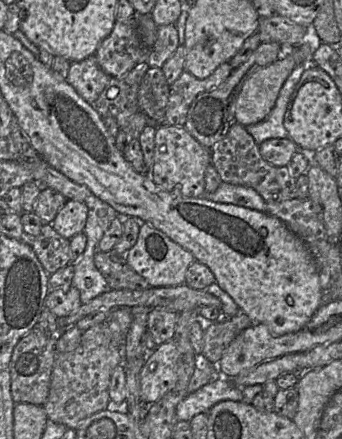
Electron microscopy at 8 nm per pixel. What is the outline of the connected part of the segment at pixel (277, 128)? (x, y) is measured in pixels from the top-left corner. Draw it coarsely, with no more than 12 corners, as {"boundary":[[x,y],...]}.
{"boundary":[[308,64],[292,70],[264,120],[244,126],[258,145],[289,138],[285,112],[294,88]]}

